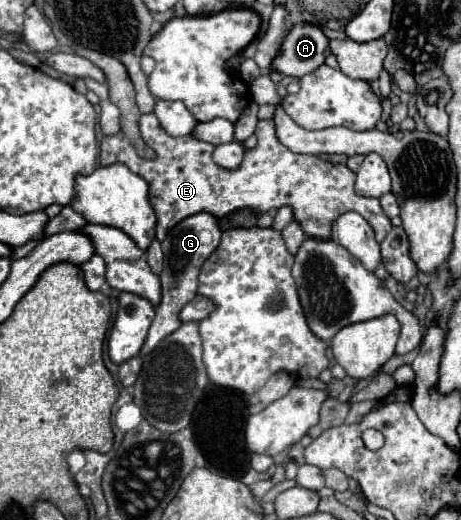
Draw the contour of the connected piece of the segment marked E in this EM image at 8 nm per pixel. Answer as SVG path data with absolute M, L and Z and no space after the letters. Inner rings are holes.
M153 113L141 115L139 129L143 141L151 145L151 149L157 153L155 161L139 159L135 147L119 131L117 135L103 137L101 165L109 167L113 163L125 163L133 173L149 181L153 209L157 213L159 241L165 239L171 227L175 227L179 221L183 221L193 213L207 211L213 213L215 217L223 217L243 207L249 207L255 213L265 213L269 209L279 209L281 205L291 205L295 219L301 223L301 229L317 239L329 239L331 221L345 211L357 211L359 215L363 215L365 221L373 227L377 243L381 243L393 227L389 217L381 209L379 199L365 199L353 191L355 173L351 173L345 165L335 165L315 155L299 155L289 151L285 145L279 143L271 119L257 123L255 131L257 147L245 151L241 167L233 171L217 167L217 163L213 163L211 143L197 141L191 135L185 137L167 135Z

